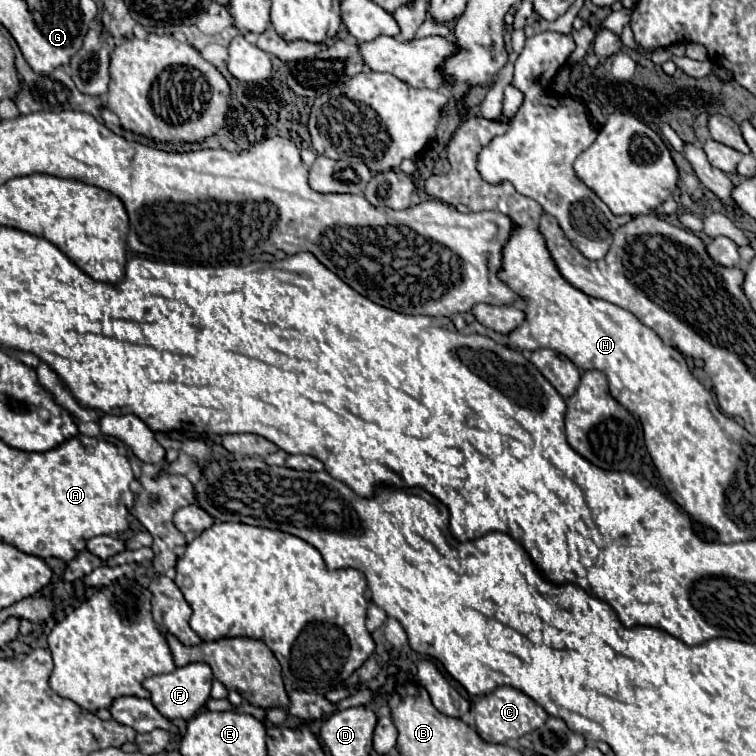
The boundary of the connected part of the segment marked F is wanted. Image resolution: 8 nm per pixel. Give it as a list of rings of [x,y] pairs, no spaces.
[[[194,662],[182,668],[176,668],[170,674],[158,674],[152,678],[146,678],[142,682],[142,686],[150,692],[150,702],[156,706],[156,710],[168,718],[168,720],[176,720],[176,718],[192,718],[198,710],[204,708],[204,702],[210,698],[210,688],[212,688],[212,670],[208,664],[204,662]]]

